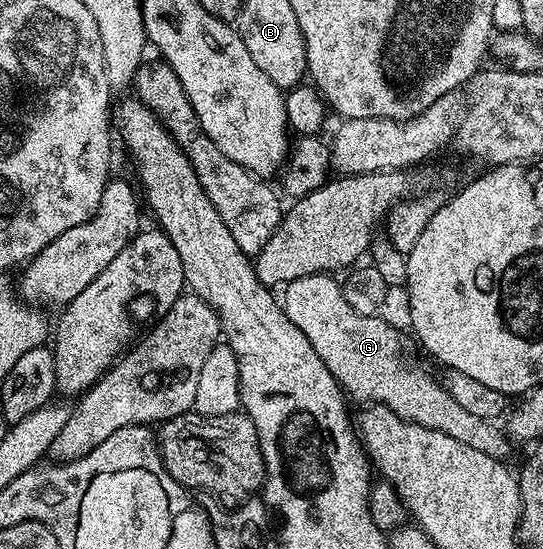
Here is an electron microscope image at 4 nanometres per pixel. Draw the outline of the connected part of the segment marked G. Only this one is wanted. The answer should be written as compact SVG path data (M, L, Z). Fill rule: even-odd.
M315 273L315 275L313 275L313 277L303 277L302 279L294 279L293 281L287 282L286 288L283 290L283 292L285 291L284 297L283 297L283 293L282 293L282 304L283 304L284 310L286 311L286 315L290 315L290 323L294 323L294 327L298 327L298 331L302 331L302 335L306 335L306 339L310 339L310 343L314 347L314 351L318 351L318 355L322 359L322 363L326 363L326 367L330 371L330 375L334 375L334 379L337 381L337 383L340 386L342 386L345 394L347 394L347 396L349 398L357 397L358 400L364 401L363 403L375 403L378 405L385 405L390 411L394 411L404 421L412 421L413 423L415 423L415 425L421 425L422 427L430 427L434 431L442 431L446 435L450 435L454 439L458 439L462 443L466 443L467 445L469 445L470 447L474 447L475 449L486 449L486 450L488 450L489 453L491 453L493 455L499 454L501 452L499 449L503 447L505 438L502 436L502 433L501 433L502 438L500 438L499 431L496 430L494 426L492 426L495 424L493 424L493 422L491 420L489 420L489 418L487 418L487 417L479 417L478 415L472 415L470 413L470 411L466 411L466 407L462 407L461 404L458 403L458 399L454 399L454 395L450 395L450 391L448 390L448 388L446 388L446 386L444 386L443 380L436 378L436 381L435 381L435 379L432 378L431 371L428 370L426 366L419 365L419 363L416 362L414 358L412 358L412 353L410 350L408 350L408 341L406 338L404 338L404 333L402 330L395 329L395 327L392 326L391 323L388 321L383 321L383 319L382 319L383 316L377 315L375 317L371 317L370 315L362 315L358 311L354 311L354 307L350 307L350 303L344 297L344 291L343 291L341 282L339 280L336 282L334 278L335 278L335 276L329 275L327 273Z

